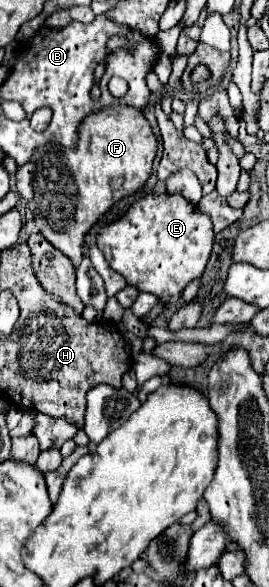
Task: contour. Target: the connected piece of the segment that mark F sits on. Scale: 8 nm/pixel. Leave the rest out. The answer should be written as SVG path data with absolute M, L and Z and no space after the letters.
M120 106L102 108L90 114L82 122L76 150L60 148L56 144L38 148L34 156L30 158L30 162L18 168L16 186L18 186L20 196L28 202L28 208L34 214L34 222L38 230L44 234L44 238L56 250L66 254L72 260L74 268L78 268L86 252L84 238L90 232L90 228L104 216L104 212L108 212L122 198L136 194L140 188L144 188L146 180L152 174L154 156L156 156L156 138L142 112L138 112L136 108L120 108Z

